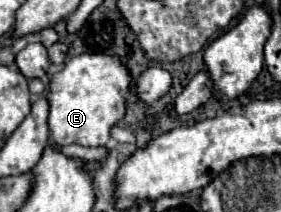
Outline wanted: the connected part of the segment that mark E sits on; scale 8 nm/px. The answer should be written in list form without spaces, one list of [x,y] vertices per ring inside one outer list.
[[[82,53],[68,59],[62,71],[48,81],[46,99],[50,103],[48,127],[56,145],[78,143],[84,147],[102,147],[110,139],[110,127],[124,117],[130,75],[118,57],[104,53]]]

